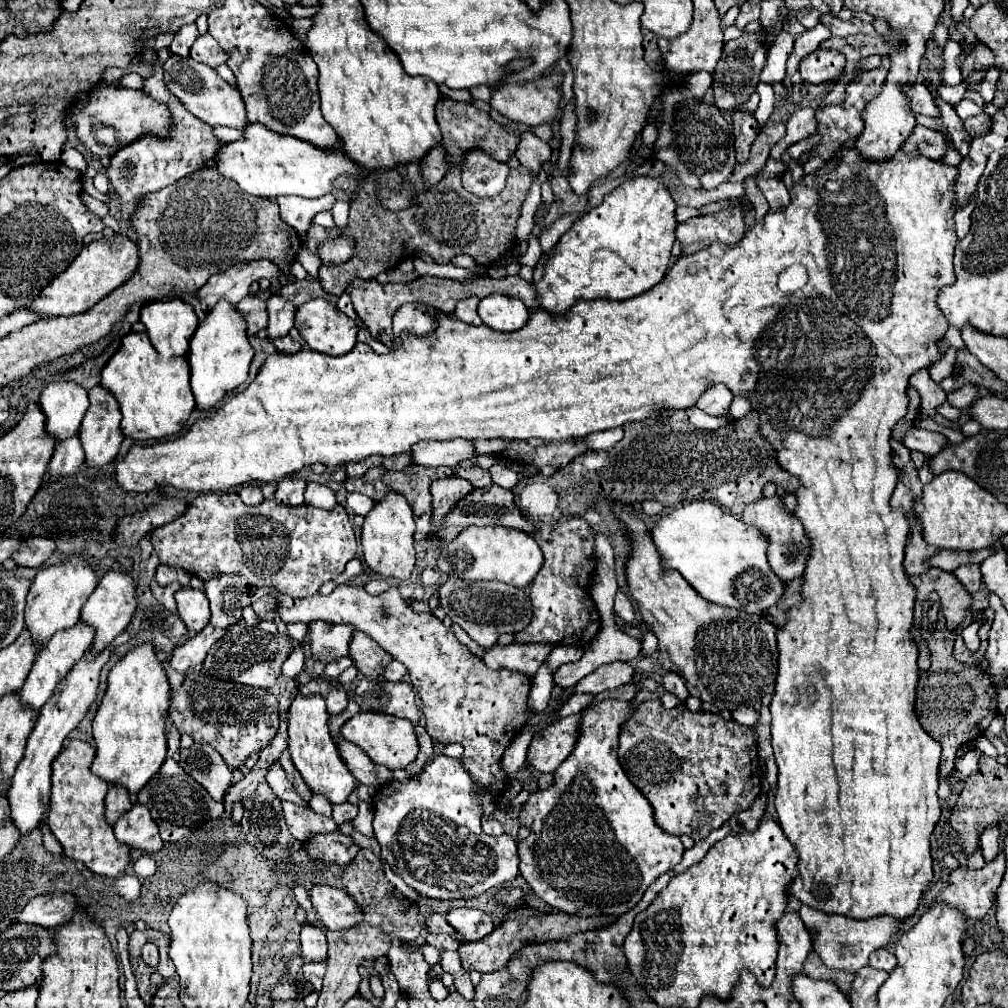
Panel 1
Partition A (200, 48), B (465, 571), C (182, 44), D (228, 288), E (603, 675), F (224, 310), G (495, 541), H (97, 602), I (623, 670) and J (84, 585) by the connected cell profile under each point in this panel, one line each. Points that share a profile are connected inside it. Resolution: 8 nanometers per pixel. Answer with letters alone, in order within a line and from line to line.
A
B G
C
D
E I
F
H
J

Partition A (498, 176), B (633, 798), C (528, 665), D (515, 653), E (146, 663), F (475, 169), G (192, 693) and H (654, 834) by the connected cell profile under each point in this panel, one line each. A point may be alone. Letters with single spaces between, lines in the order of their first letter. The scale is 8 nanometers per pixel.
A F
B H
C D
E
G

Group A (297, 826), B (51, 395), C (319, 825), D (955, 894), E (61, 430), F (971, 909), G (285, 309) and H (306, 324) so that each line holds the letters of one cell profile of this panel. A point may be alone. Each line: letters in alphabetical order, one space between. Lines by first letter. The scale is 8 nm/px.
A C
B E
D F
G
H

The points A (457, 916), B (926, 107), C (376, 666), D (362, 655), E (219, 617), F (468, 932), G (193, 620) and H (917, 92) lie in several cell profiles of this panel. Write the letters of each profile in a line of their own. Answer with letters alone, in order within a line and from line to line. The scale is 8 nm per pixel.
A F
B H
C D
E
G

